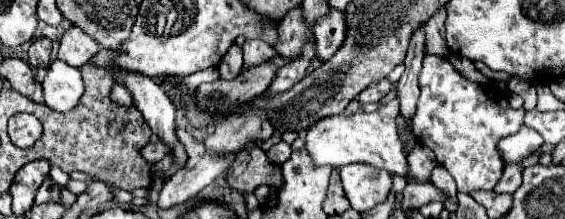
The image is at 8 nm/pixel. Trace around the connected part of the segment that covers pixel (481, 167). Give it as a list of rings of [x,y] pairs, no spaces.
[[[427,54],[423,58],[419,88],[421,96],[413,120],[413,136],[417,142],[435,152],[437,162],[445,166],[457,182],[457,190],[465,194],[475,188],[495,190],[505,168],[497,144],[501,138],[521,128],[525,110],[511,108],[507,94],[499,92],[495,86],[467,80],[441,56]]]

